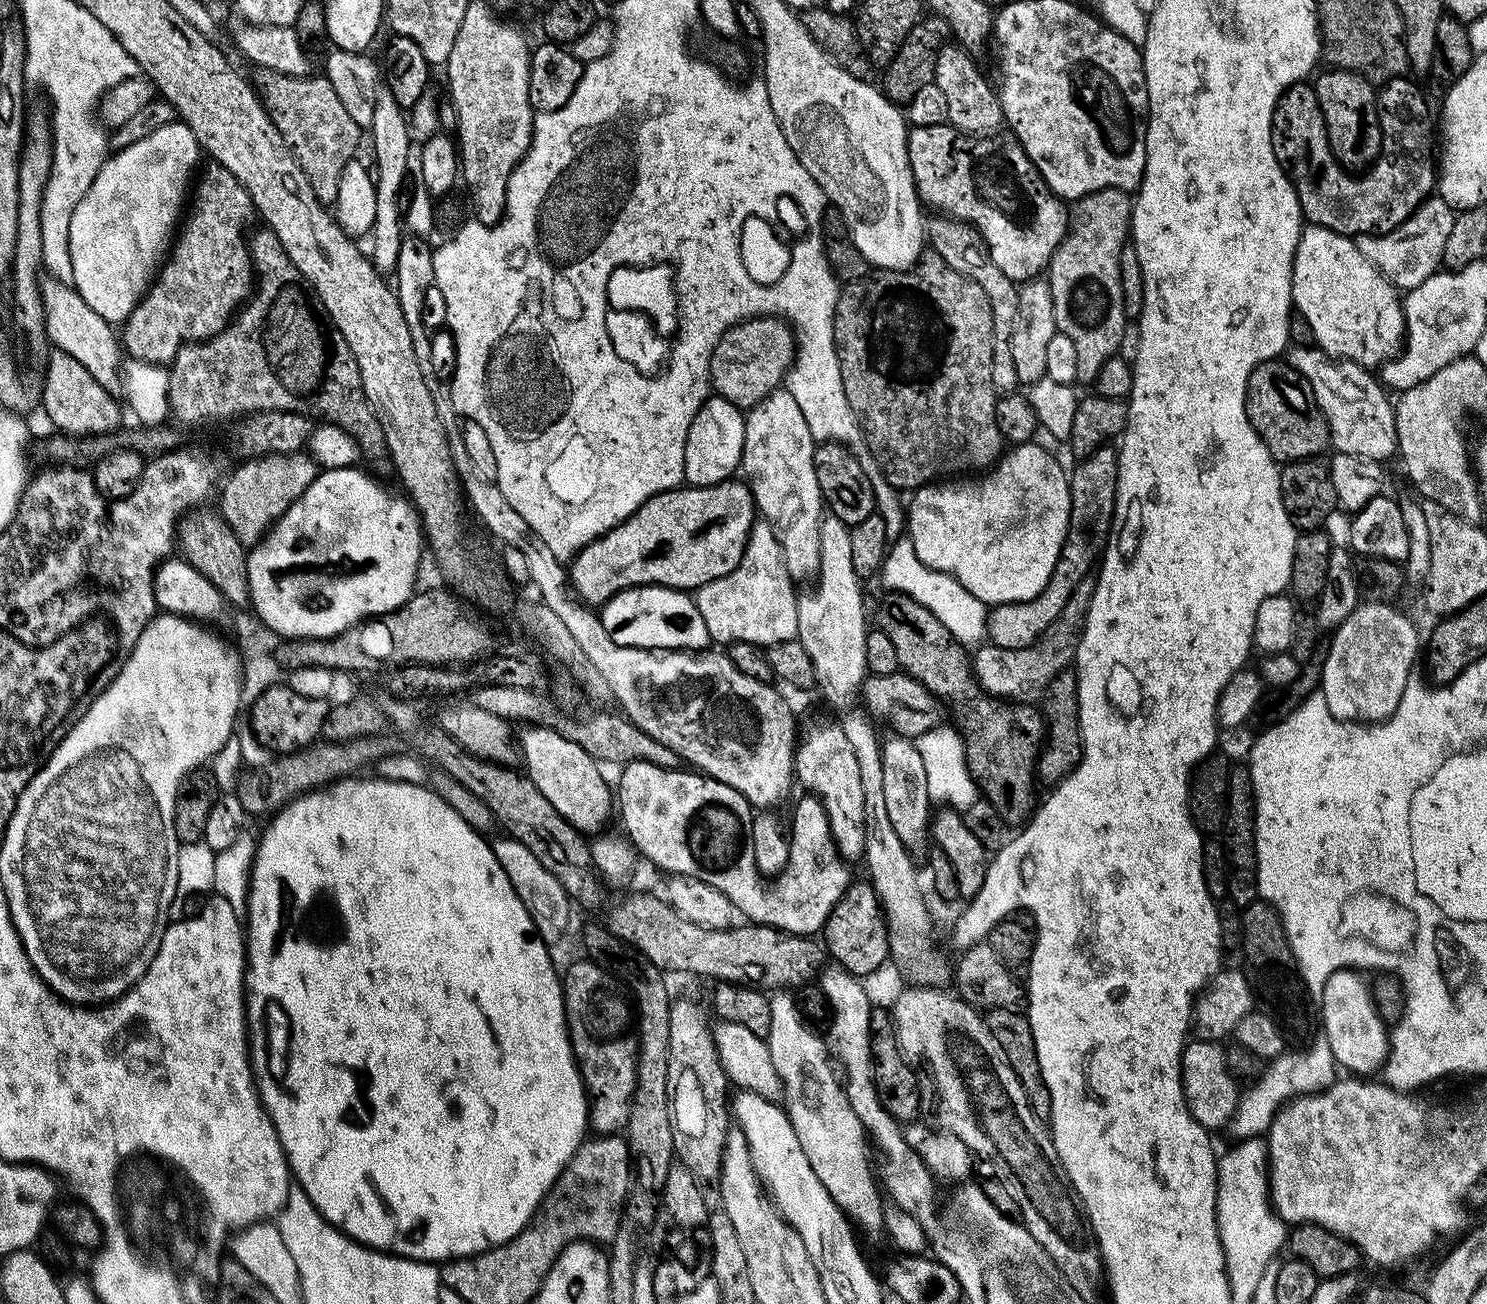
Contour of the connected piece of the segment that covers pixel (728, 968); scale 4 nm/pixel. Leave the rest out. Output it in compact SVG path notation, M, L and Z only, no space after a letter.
M632 892L608 912L606 927L623 943L631 944L665 973L693 972L712 980L725 980L728 986L751 986L756 990L790 990L817 975L816 963L822 948L815 939L791 936L771 924L744 922L744 925L706 930L686 922L669 906L663 895Z

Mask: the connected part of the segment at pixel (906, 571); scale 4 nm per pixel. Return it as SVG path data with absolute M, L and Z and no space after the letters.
M901 538L893 548L891 545L887 549L882 565L883 576L885 589L899 590L907 596L912 596L918 602L922 602L922 606L926 606L926 610L930 610L934 618L938 618L938 622L942 622L942 626L946 626L946 630L950 630L950 634L960 644L976 646L985 639L989 609L947 572L935 572L933 568L925 566L916 557L911 540Z

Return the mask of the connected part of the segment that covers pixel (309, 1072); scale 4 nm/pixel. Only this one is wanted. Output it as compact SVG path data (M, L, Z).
M345 778L345 779L343 779L343 780L337 780L337 781L335 781L335 782L332 782L332 783L329 783L329 784L328 784L328 785L327 785L327 786L325 786L325 787L323 787L323 788L317 788L317 789L315 789L315 790L313 790L313 791L310 791L310 792L306 792L306 793L304 793L304 795L302 795L302 796L298 796L298 797L296 797L296 799L295 799L295 800L290 800L290 801L288 801L288 803L287 803L287 804L285 804L285 805L284 805L284 807L283 807L283 808L281 808L281 809L279 809L279 811L277 811L277 812L276 812L276 813L275 813L275 815L273 815L273 816L272 816L272 817L271 817L271 819L269 819L269 820L272 820L272 819L273 819L273 820L272 820L272 821L270 821L270 822L269 822L269 824L268 824L268 829L266 829L266 830L265 830L265 832L264 832L264 833L262 833L262 834L261 834L261 833L259 833L259 836L258 836L258 843L257 843L257 846L256 846L256 855L255 855L255 856L253 856L253 857L252 857L252 872L251 872L251 873L250 873L250 875L249 875L249 876L248 876L248 903L247 903L247 905L246 905L246 917L247 917L247 916L248 916L248 922L247 922L247 918L246 918L246 967L245 967L245 969L244 969L244 1009L245 1009L245 1011L246 1011L246 1012L247 1012L247 1039L248 1039L248 1046L249 1046L249 1049L250 1049L250 1059L251 1059L251 1061L252 1061L252 1074L253 1074L253 1075L254 1075L254 1077L255 1077L255 1084L256 1084L256 1090L257 1090L257 1094L258 1094L258 1095L259 1095L259 1096L260 1096L260 1100L261 1100L261 1102L262 1102L262 1104L263 1104L263 1106L264 1106L264 1111L265 1111L265 1112L267 1112L267 1114L268 1114L268 1116L269 1116L269 1118L270 1118L270 1119L271 1119L271 1120L272 1120L272 1122L273 1122L273 1125L274 1125L274 1126L275 1126L275 1128L276 1128L276 1132L277 1132L277 1136L278 1136L278 1138L279 1138L279 1139L280 1139L280 1142L281 1142L281 1146L282 1146L282 1147L283 1147L283 1148L284 1148L284 1152L285 1152L285 1158L286 1158L286 1159L287 1159L287 1160L288 1160L288 1166L289 1166L289 1168L291 1168L291 1175L292 1175L292 1176L293 1176L293 1177L294 1177L294 1180L295 1180L295 1183L296 1183L296 1184L297 1184L297 1185L298 1185L298 1187L299 1187L299 1188L300 1188L300 1189L302 1189L302 1190L303 1190L303 1191L304 1191L304 1193L305 1193L305 1194L306 1194L306 1195L307 1195L307 1196L308 1196L308 1197L309 1197L309 1198L310 1198L310 1202L314 1202L314 1206L315 1206L315 1207L316 1207L316 1209L318 1209L318 1210L319 1210L319 1212L320 1212L320 1213L322 1213L322 1214L323 1214L323 1216L324 1216L324 1219L325 1219L325 1220L327 1220L327 1221L328 1221L328 1223L329 1223L329 1224L334 1224L334 1225L337 1225L337 1226L338 1226L338 1227L339 1227L339 1229L340 1229L340 1231L341 1231L341 1232L345 1232L345 1233L346 1233L346 1234L347 1234L347 1236L351 1236L351 1237L352 1237L352 1239L353 1239L353 1240L356 1240L356 1241L358 1241L358 1242L359 1242L359 1243L360 1243L360 1244L364 1244L364 1245L366 1245L366 1247L367 1247L367 1248L375 1248L375 1249L376 1249L376 1251L377 1251L377 1252L386 1252L386 1253L389 1253L389 1254L391 1254L391 1255L393 1255L393 1256L407 1256L407 1257L408 1257L408 1259L409 1259L409 1260L422 1260L422 1261L425 1261L425 1262L443 1262L443 1261L446 1261L446 1260L451 1260L451 1259L453 1259L453 1258L455 1258L455 1257L457 1257L457 1256L474 1256L474 1255L476 1255L476 1253L477 1253L477 1252L485 1252L485 1251L486 1251L486 1250L487 1250L487 1248L495 1248L495 1247L496 1247L496 1245L498 1245L498 1244L504 1244L504 1243L505 1243L505 1242L507 1242L507 1240L509 1240L509 1239L510 1239L510 1238L514 1238L514 1237L515 1237L515 1236L516 1236L516 1235L518 1235L518 1233L520 1233L520 1231L522 1231L522 1230L523 1230L523 1229L524 1229L524 1228L525 1228L525 1226L526 1226L526 1225L528 1225L528 1221L529 1221L529 1220L531 1220L531 1218L532 1218L532 1215L534 1215L534 1213L535 1213L535 1212L536 1212L536 1207L537 1207L537 1206L539 1206L539 1205L540 1205L540 1203L542 1203L542 1201L544 1201L544 1196L545 1196L545 1195L546 1195L546 1193L547 1193L547 1192L549 1192L549 1191L550 1191L550 1190L551 1190L551 1189L552 1189L552 1184L553 1184L553 1182L555 1182L555 1180L556 1180L556 1179L558 1179L558 1178L559 1178L559 1176L560 1176L560 1171L561 1171L561 1170L562 1170L562 1169L564 1169L564 1167L565 1167L565 1166L567 1166L567 1165L568 1165L568 1163L569 1163L569 1162L570 1162L570 1158L571 1158L571 1157L572 1157L572 1155L574 1155L574 1154L575 1154L575 1153L576 1153L576 1152L577 1152L577 1150L579 1150L579 1148L580 1148L580 1146L581 1146L581 1143L582 1143L582 1141L583 1141L583 1140L584 1140L584 1139L585 1139L585 1136L586 1136L586 1133L587 1133L587 1132L588 1132L588 1131L589 1131L589 1126L588 1126L588 1094L587 1094L587 1092L585 1092L585 1091L584 1091L584 1084L583 1084L583 1083L582 1083L582 1081L580 1081L580 1072L579 1072L579 1070L578 1070L578 1069L577 1069L577 1068L576 1068L576 1059L575 1059L575 1058L574 1058L574 1057L573 1057L573 1056L572 1056L572 1043L570 1043L570 1042L569 1042L569 1041L568 1041L568 1028L567 1028L567 1026L566 1026L566 1025L564 1025L564 989L563 989L563 987L562 987L562 980L561 980L561 977L560 977L560 976L559 976L559 975L558 975L558 968L557 968L557 972L556 972L556 968L555 968L555 966L554 966L554 965L553 965L553 964L554 964L554 960L553 960L553 958L554 958L554 956L553 956L553 953L552 953L552 952L550 952L550 953L549 953L549 954L547 954L547 955L546 955L546 957L544 957L544 958L542 958L542 949L541 949L541 948L540 948L540 944L535 944L535 943L534 943L534 938L533 938L533 936L532 936L532 928L533 928L533 926L534 926L534 925L535 925L535 924L534 924L534 922L533 922L533 921L532 921L532 920L531 920L531 916L530 916L530 914L529 914L529 913L528 913L528 912L527 912L527 910L526 910L526 906L524 906L524 905L523 905L523 904L522 904L522 900L521 900L521 898L518 898L518 894L516 894L516 893L515 893L515 890L514 890L514 887L512 887L512 886L511 886L511 884L510 884L510 879L509 879L509 878L508 878L508 877L507 877L507 876L506 876L506 871L504 871L504 869L503 869L503 867L502 867L502 866L500 866L500 865L499 865L499 864L498 864L498 860L497 860L497 858L496 858L496 857L495 857L495 855L494 855L494 853L492 853L492 845L491 845L491 843L489 843L489 841L488 841L488 840L486 840L486 841L484 841L484 840L483 840L483 838L482 838L482 837L480 837L480 836L483 836L483 835L481 835L481 833L480 833L480 832L479 832L479 831L477 831L477 829L475 829L475 828L473 828L473 827L472 827L472 825L470 825L470 824L467 824L467 822L465 822L465 820L464 820L464 819L463 819L463 818L462 818L462 817L461 817L461 816L460 816L460 815L458 815L458 814L457 814L457 812L456 812L456 811L455 811L455 810L453 810L453 809L452 809L452 807L450 807L450 805L448 805L448 803L446 803L446 802L445 802L445 801L444 801L444 799L443 799L443 798L441 798L441 797L440 797L440 793L439 793L439 792L437 792L437 791L435 791L435 790L433 790L433 789L432 789L432 788L431 788L431 787L428 787L428 786L425 786L425 785L423 785L423 784L411 784L411 783L410 783L410 782L404 782L404 781L388 781L388 780L383 780L383 779L379 779L379 778L371 778L371 779L372 779L372 780L356 780L356 779L360 779L360 778Z

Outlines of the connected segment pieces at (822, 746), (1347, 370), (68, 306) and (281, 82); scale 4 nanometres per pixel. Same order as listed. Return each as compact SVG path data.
M839 723L816 724L808 733L803 733L794 757L794 776L805 784L807 791L818 797L826 810L826 818L830 822L832 837L841 856L849 861L858 861L864 855L864 827L866 826L866 798L862 791L862 778L858 771L858 760L854 758L854 750L850 750L850 742L846 742L846 734Z
M1315 355L1308 360L1307 379L1320 380L1325 376L1328 380L1337 380L1344 387L1330 389L1328 405L1325 403L1322 408L1324 420L1328 423L1329 437L1333 441L1340 440L1334 446L1335 451L1363 456L1365 460L1376 460L1380 456L1395 457L1398 452L1396 409L1393 401L1388 401L1389 393L1383 387L1376 388L1376 380L1369 369L1341 366L1339 363L1329 362L1323 355Z
M48 278L42 284L44 301L44 330L53 349L70 354L74 362L82 362L90 374L103 388L115 389L118 384L118 360L116 364L116 348L118 352L118 338L112 334L113 325L106 321L90 306L86 306L84 299L76 293L76 289L67 283L59 284L59 279Z
M268 74L265 77L262 99L278 134L282 134L298 166L302 166L318 202L325 206L335 205L340 175L349 160L357 155L356 143L360 140L362 128L346 110L342 98L335 92L334 86L324 74L318 76Z

